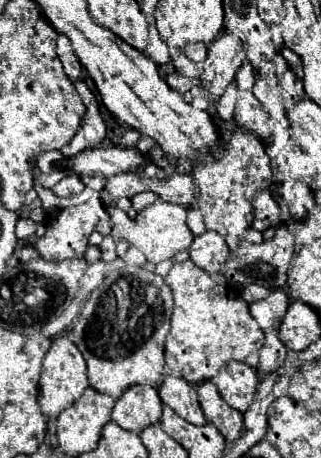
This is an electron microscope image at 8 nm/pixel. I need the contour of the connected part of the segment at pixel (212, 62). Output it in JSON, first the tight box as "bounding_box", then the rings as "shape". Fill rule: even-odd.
{"bounding_box":[191,33,245,99],"shape":[[[233,33],[219,35],[211,47],[207,59],[201,63],[203,67],[203,81],[205,89],[191,89],[195,97],[209,95],[211,99],[217,99],[229,83],[233,83],[237,71],[245,63],[245,45],[239,37]]]}

